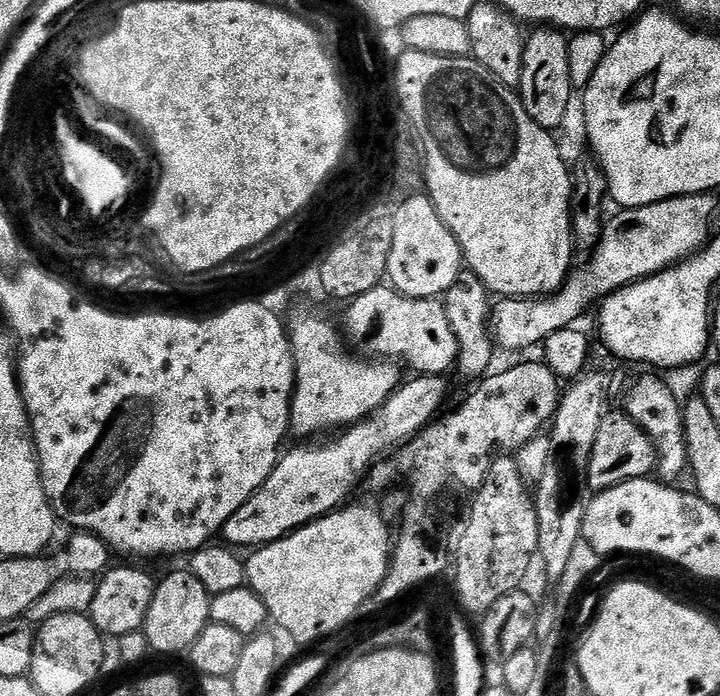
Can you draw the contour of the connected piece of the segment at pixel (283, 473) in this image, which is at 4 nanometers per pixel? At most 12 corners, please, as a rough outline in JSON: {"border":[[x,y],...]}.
{"border":[[447,375],[405,379],[367,420],[285,451],[226,522],[262,548],[335,512],[441,415]]}

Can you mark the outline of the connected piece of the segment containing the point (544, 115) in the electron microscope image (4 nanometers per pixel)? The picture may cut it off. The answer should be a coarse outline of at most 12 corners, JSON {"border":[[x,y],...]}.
{"border":[[536,30],[518,89],[526,114],[557,130],[568,116],[569,37]]}

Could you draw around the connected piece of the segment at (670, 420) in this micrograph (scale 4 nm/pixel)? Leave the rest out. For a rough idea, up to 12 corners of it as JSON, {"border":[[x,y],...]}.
{"border":[[644,376],[623,411],[656,448],[656,472],[689,471],[684,409],[672,388]]}

